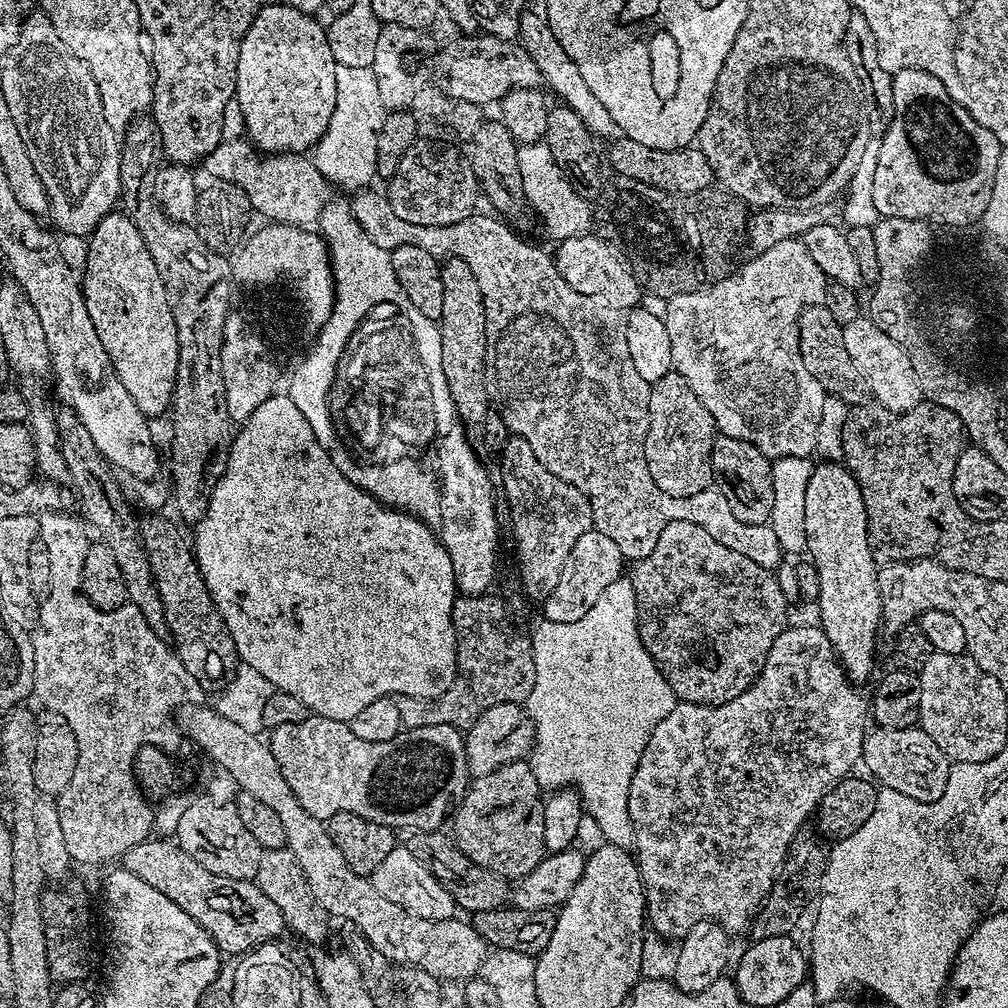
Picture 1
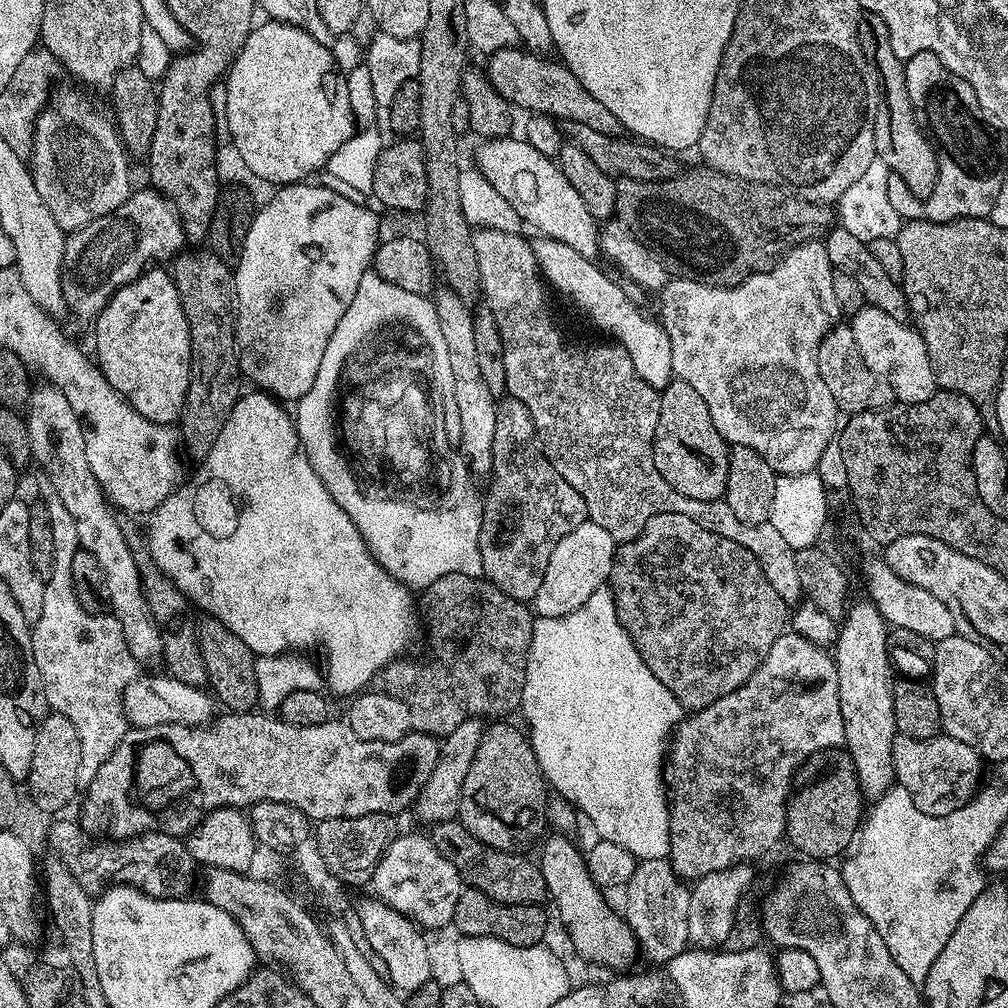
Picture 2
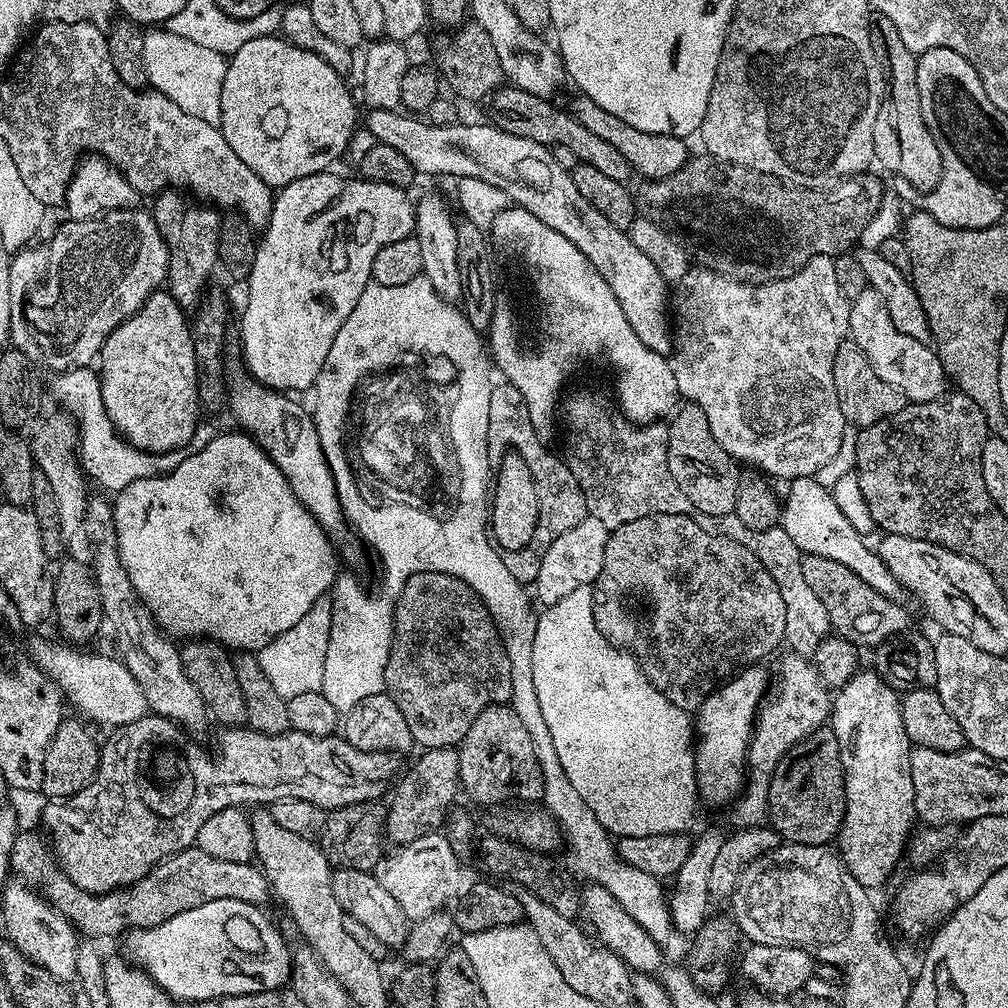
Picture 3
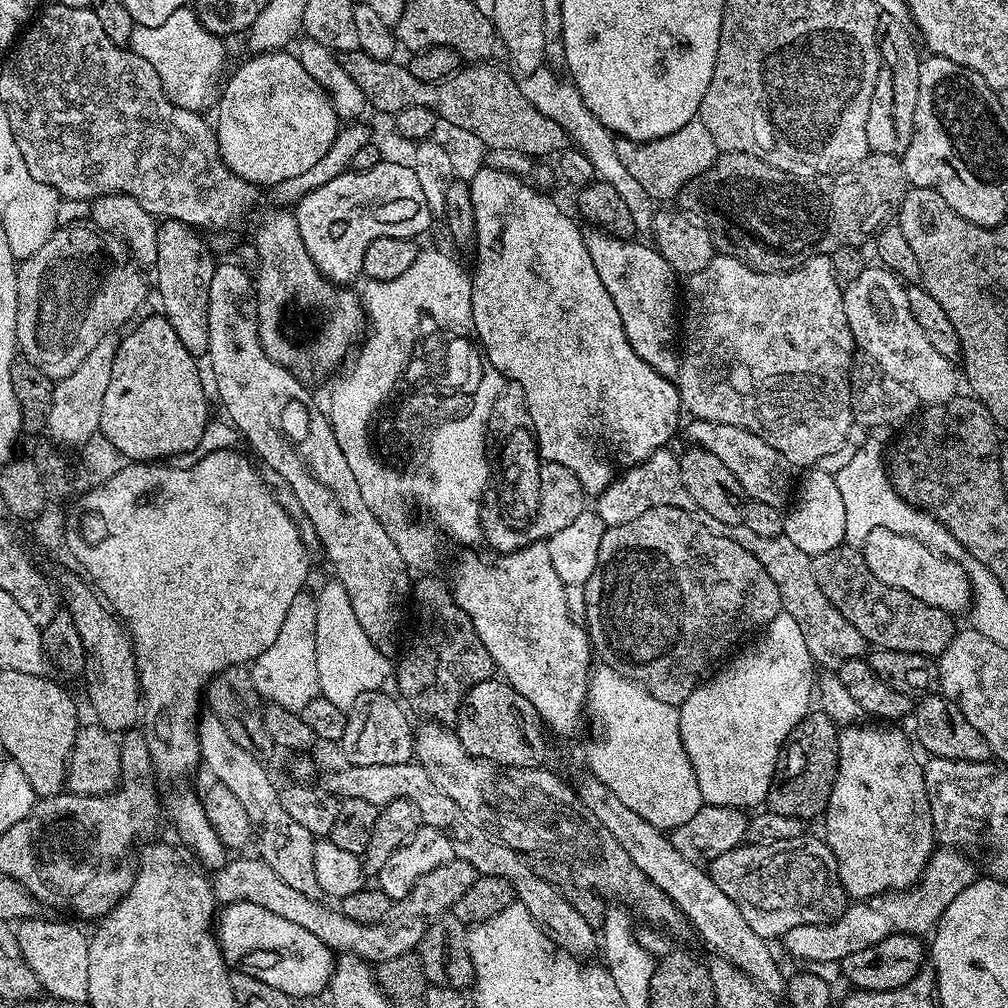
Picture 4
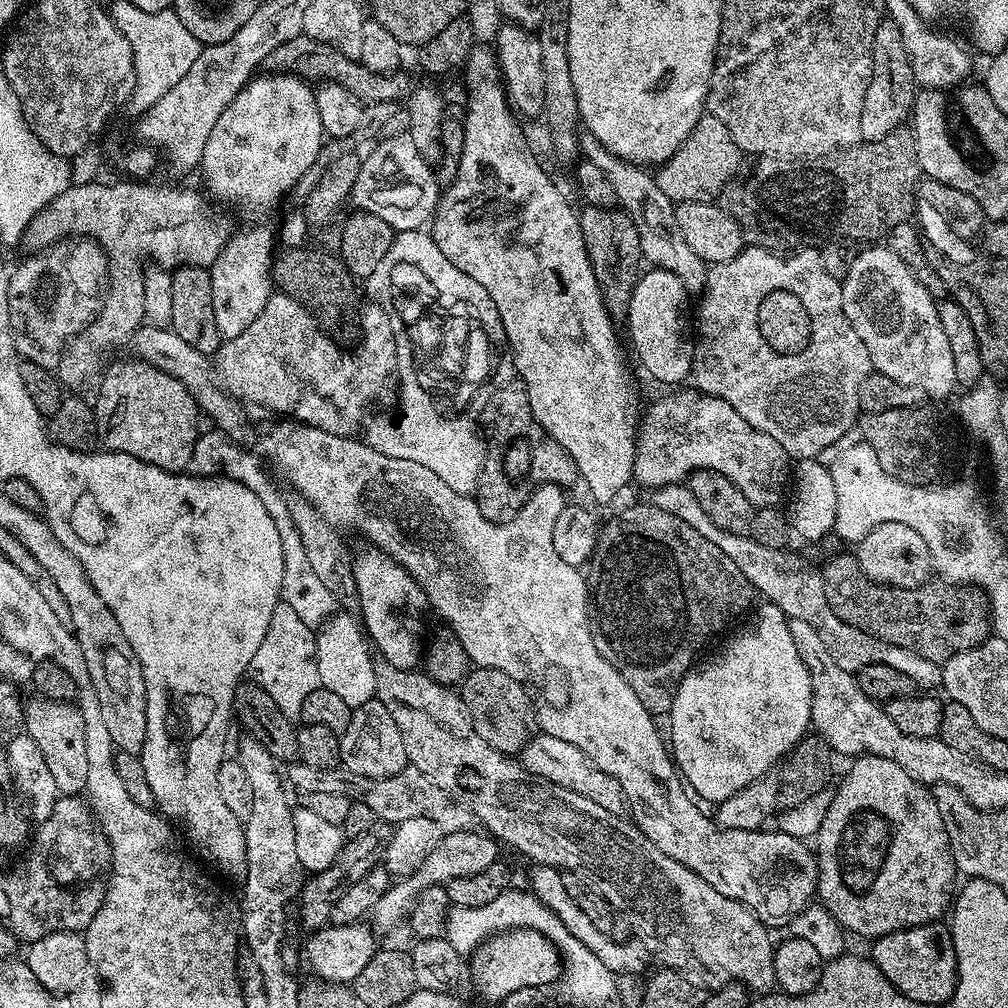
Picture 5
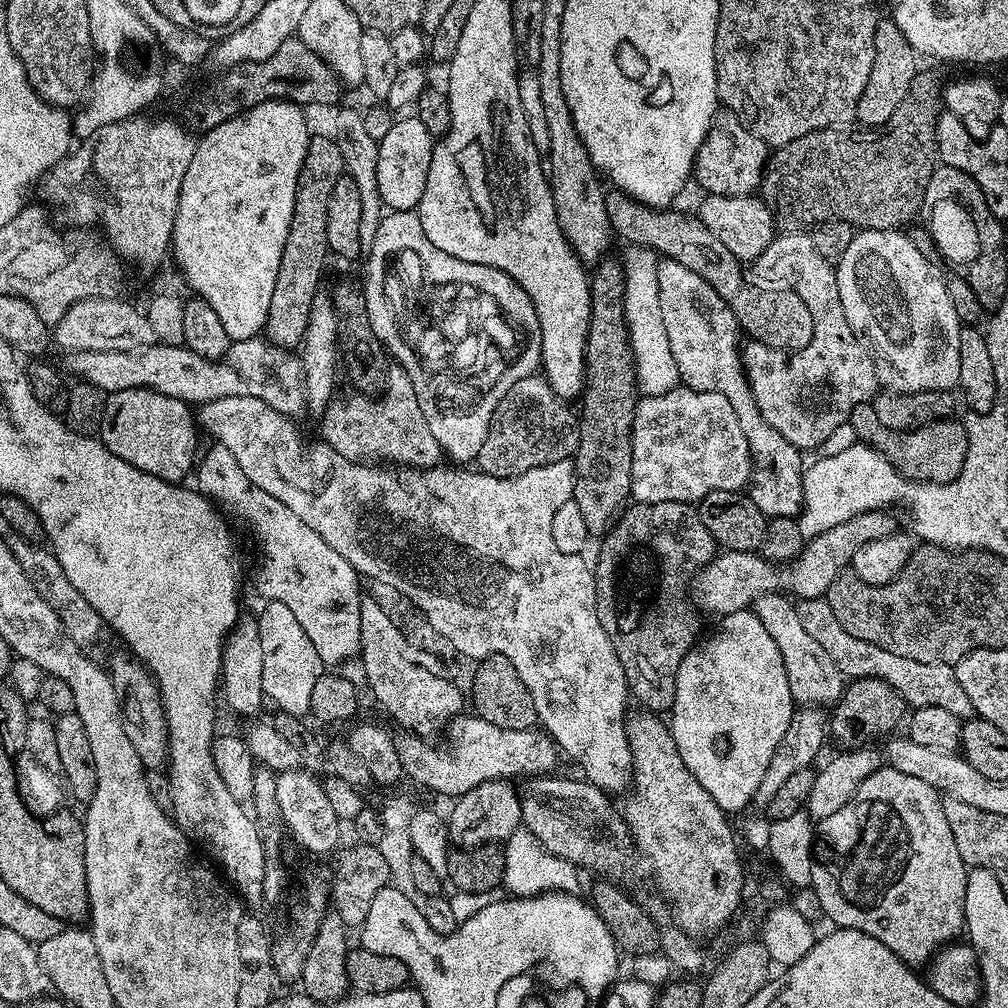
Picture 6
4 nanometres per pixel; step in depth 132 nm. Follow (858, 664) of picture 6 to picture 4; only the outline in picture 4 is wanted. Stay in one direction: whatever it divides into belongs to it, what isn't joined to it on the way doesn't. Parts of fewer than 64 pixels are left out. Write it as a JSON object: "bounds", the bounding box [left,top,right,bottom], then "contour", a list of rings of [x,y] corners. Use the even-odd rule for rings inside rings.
{"bounds":[594,447,866,665],"contour":[[[662,447],[654,454],[650,454],[650,458],[646,458],[642,463],[631,465],[627,470],[621,471],[610,482],[610,486],[606,486],[606,490],[595,497],[594,511],[602,518],[604,525],[610,528],[622,526],[622,522],[630,522],[633,518],[646,514],[646,510],[654,506],[674,506],[678,510],[691,512],[698,526],[706,526],[710,534],[722,534],[738,542],[743,548],[750,550],[750,554],[754,554],[758,562],[762,562],[766,574],[770,574],[770,578],[774,578],[774,586],[778,586],[783,611],[788,612],[790,618],[794,618],[794,622],[798,624],[802,638],[806,640],[806,650],[810,652],[817,665],[828,664],[831,660],[843,662],[863,657],[866,642],[862,634],[858,634],[858,630],[854,630],[854,626],[850,626],[850,622],[846,622],[846,618],[838,614],[838,610],[829,602],[826,594],[822,594],[816,581],[816,572],[812,568],[812,557],[798,550],[798,546],[794,546],[794,542],[787,540],[784,535],[761,538],[743,523],[723,524],[718,522],[718,518],[710,518],[706,510],[697,508],[686,486],[682,486],[677,453],[668,451],[667,447]]]}

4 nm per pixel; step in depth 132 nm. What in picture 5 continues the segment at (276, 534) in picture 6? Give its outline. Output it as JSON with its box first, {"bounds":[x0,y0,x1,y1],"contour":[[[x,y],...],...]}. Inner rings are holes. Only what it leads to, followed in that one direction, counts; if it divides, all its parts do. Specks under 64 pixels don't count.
{"bounds":[194,430,338,630],"contour":[[[211,430],[212,432],[201,431],[196,438],[196,454],[194,457],[194,472],[197,476],[225,476],[234,482],[242,482],[242,486],[250,486],[258,498],[262,498],[262,506],[266,506],[270,518],[274,518],[274,526],[278,526],[278,538],[282,538],[282,590],[280,599],[283,603],[289,604],[297,612],[298,618],[306,622],[316,630],[331,619],[338,612],[338,605],[334,594],[326,590],[326,585],[314,574],[309,559],[306,558],[306,549],[302,546],[302,538],[298,538],[298,530],[290,518],[287,499],[276,493],[267,474],[264,473],[261,459],[257,458],[243,444],[235,444],[234,441],[224,432]]]}

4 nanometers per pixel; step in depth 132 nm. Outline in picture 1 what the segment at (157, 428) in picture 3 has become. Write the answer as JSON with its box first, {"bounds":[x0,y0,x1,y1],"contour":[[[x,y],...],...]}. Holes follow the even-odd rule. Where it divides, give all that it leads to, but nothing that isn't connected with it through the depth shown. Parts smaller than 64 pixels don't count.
{"bounds":[82,210,178,418],"contour":[[[114,210],[102,218],[91,236],[87,237],[86,244],[88,269],[84,276],[82,272],[82,287],[86,310],[90,310],[90,322],[94,322],[98,339],[138,410],[149,418],[160,416],[163,412],[165,415],[172,403],[172,391],[178,374],[178,330],[166,298],[166,286],[162,286],[162,278],[158,278],[158,266],[154,266],[154,258],[150,258],[150,250],[146,250],[146,242],[142,242],[138,226],[134,226],[134,222],[130,222],[130,218],[120,210]]]}

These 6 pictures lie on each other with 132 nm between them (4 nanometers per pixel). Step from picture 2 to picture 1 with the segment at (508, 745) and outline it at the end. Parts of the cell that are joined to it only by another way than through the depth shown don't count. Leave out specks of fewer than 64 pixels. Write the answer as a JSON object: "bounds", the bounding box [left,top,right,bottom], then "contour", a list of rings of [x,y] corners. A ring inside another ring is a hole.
{"bounds":[454,759,546,877],"contour":[[[527,759],[498,766],[490,774],[475,777],[454,812],[456,847],[475,864],[486,866],[502,877],[530,874],[546,855],[542,838],[545,799]]]}

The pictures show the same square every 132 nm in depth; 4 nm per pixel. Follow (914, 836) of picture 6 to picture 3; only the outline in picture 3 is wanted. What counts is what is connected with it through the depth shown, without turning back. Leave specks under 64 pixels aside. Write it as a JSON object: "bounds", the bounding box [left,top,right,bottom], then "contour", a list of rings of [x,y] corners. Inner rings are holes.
{"bounds":[830,670,917,890],"contour":[[[859,670],[835,693],[830,713],[830,727],[838,738],[846,782],[846,814],[838,837],[838,855],[863,888],[875,890],[888,880],[902,852],[913,835],[912,823],[917,823],[914,802],[914,778],[910,778],[910,754],[913,744],[902,726],[901,693],[891,688],[875,670]]]}

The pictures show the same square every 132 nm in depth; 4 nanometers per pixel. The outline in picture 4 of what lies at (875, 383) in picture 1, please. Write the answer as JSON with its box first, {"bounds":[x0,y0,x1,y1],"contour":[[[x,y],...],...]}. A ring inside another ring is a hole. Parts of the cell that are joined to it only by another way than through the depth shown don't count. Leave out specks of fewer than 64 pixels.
{"bounds":[844,266,957,405],"contour":[[[865,266],[862,274],[846,286],[844,309],[857,349],[872,359],[886,375],[894,378],[894,382],[914,390],[921,405],[941,404],[957,395],[957,365],[942,358],[926,338],[922,326],[914,322],[914,314],[910,314],[908,288],[890,269]]]}

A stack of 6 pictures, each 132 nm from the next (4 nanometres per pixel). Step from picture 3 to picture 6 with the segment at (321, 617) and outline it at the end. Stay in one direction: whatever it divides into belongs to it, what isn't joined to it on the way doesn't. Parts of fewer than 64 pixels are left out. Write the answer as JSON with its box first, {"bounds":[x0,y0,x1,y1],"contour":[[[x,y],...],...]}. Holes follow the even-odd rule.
{"bounds":[256,601,326,718],"contour":[[[267,601],[256,620],[258,634],[262,638],[262,690],[269,701],[277,705],[279,711],[288,712],[301,718],[310,713],[310,693],[318,678],[323,676],[326,665],[318,658],[314,642],[306,630],[294,619],[294,614],[282,602]]]}

